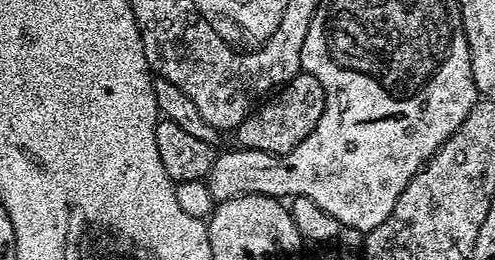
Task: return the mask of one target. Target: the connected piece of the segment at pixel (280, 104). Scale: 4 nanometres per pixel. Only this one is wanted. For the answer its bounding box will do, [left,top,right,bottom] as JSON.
[234,71,326,156]

